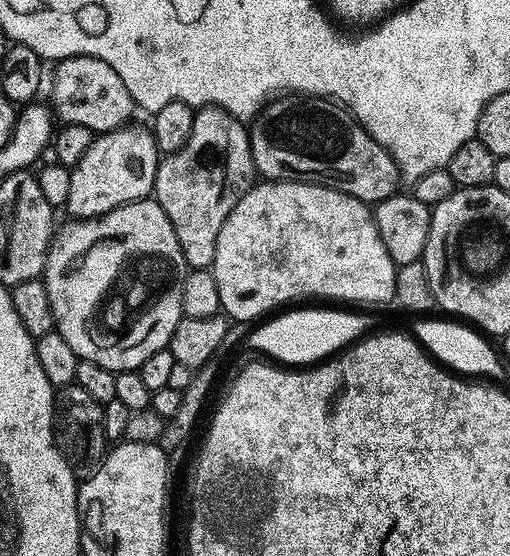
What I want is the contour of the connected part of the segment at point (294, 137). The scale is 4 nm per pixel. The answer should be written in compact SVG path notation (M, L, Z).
M290 94L285 98L271 99L260 113L261 120L262 133L251 138L249 151L252 154L260 154L266 150L268 152L280 150L280 152L294 154L296 158L308 162L308 166L306 166L306 164L300 164L300 160L296 160L292 168L286 168L286 170L294 172L294 180L304 180L307 184L324 184L331 188L338 188L342 192L348 192L350 196L357 197L358 200L367 202L381 202L399 191L400 168L395 163L394 157L391 156L390 149L381 144L372 133L366 131L365 124L339 101L324 96Z

